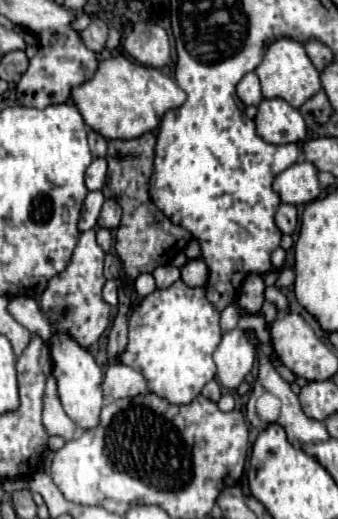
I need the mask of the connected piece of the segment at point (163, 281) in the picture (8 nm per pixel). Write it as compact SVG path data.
M170 264L168 266L158 266L152 274L156 278L158 288L168 288L180 278L180 270L176 266L170 266Z

